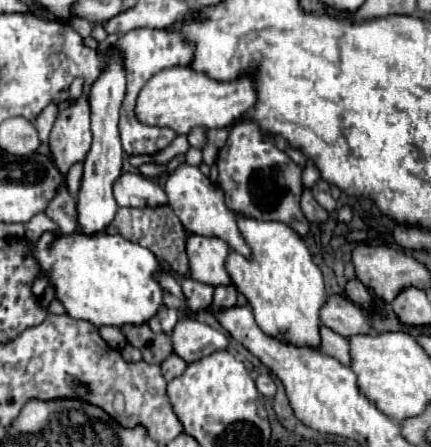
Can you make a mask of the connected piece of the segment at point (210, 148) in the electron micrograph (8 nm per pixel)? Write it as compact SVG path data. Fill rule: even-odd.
M208 129L208 145L202 149L206 165L212 165L216 161L214 157L224 147L228 133L230 133L230 129L218 129L218 131L216 129Z

